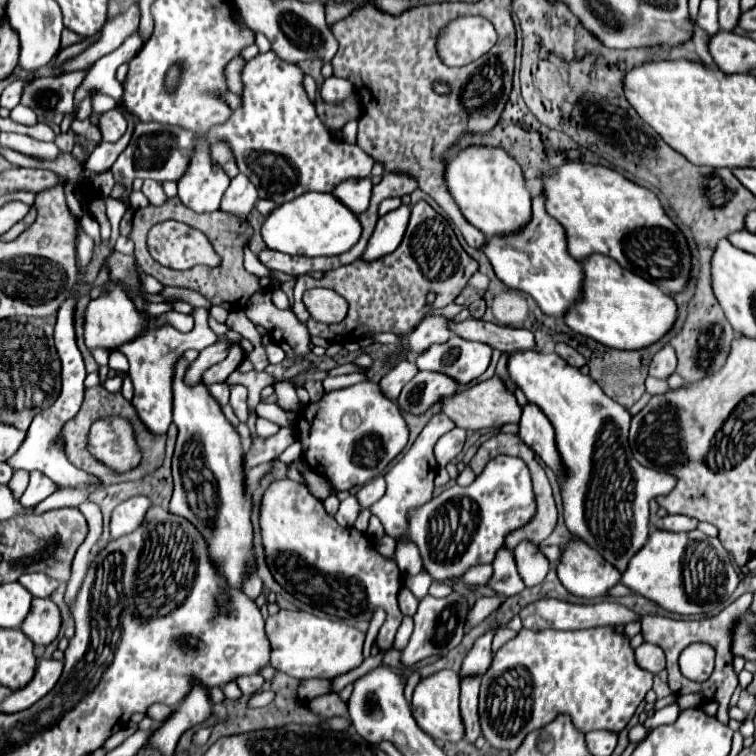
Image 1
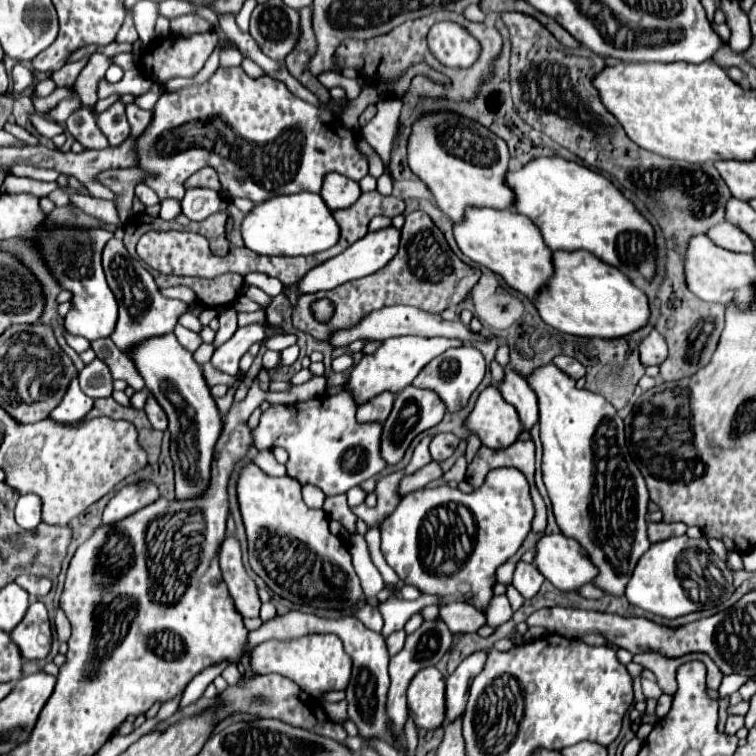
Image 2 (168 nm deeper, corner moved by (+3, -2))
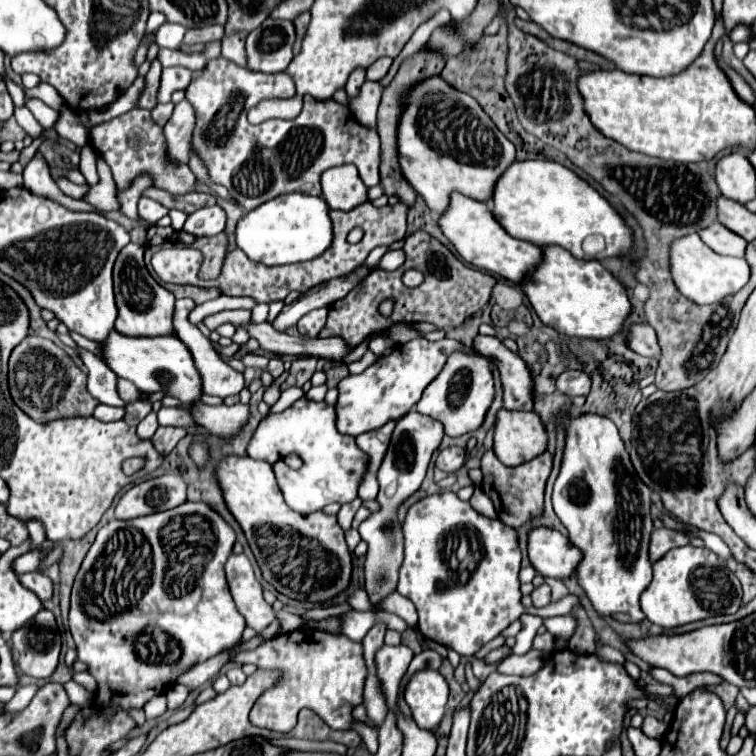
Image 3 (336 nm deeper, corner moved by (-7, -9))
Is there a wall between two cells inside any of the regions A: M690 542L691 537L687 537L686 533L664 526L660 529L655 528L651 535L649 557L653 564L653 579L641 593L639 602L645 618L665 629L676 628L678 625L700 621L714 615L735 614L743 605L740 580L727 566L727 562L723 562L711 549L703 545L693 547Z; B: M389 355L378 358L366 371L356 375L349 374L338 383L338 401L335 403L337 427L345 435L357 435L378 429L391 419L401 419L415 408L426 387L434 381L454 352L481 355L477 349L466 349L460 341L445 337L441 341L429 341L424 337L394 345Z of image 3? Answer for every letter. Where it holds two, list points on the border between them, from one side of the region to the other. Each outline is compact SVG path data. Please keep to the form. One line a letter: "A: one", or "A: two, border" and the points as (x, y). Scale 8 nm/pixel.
A: two, border (689, 544), (670, 548), (653, 564)
B: one

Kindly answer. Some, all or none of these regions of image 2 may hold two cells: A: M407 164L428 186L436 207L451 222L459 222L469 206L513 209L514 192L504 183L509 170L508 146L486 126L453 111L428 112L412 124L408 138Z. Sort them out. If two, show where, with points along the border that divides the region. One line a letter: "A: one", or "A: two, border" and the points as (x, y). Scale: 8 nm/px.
A: one

